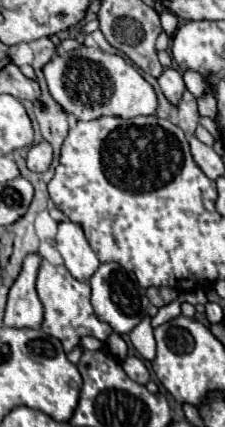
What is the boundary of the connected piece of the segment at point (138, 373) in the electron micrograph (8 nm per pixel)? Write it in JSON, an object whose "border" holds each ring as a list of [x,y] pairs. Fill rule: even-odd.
{"border":[[[126,357],[124,363],[122,363],[122,367],[124,367],[126,375],[128,375],[130,379],[138,381],[140,385],[146,385],[146,383],[150,381],[150,373],[148,373],[146,365],[144,365],[138,357]]]}

